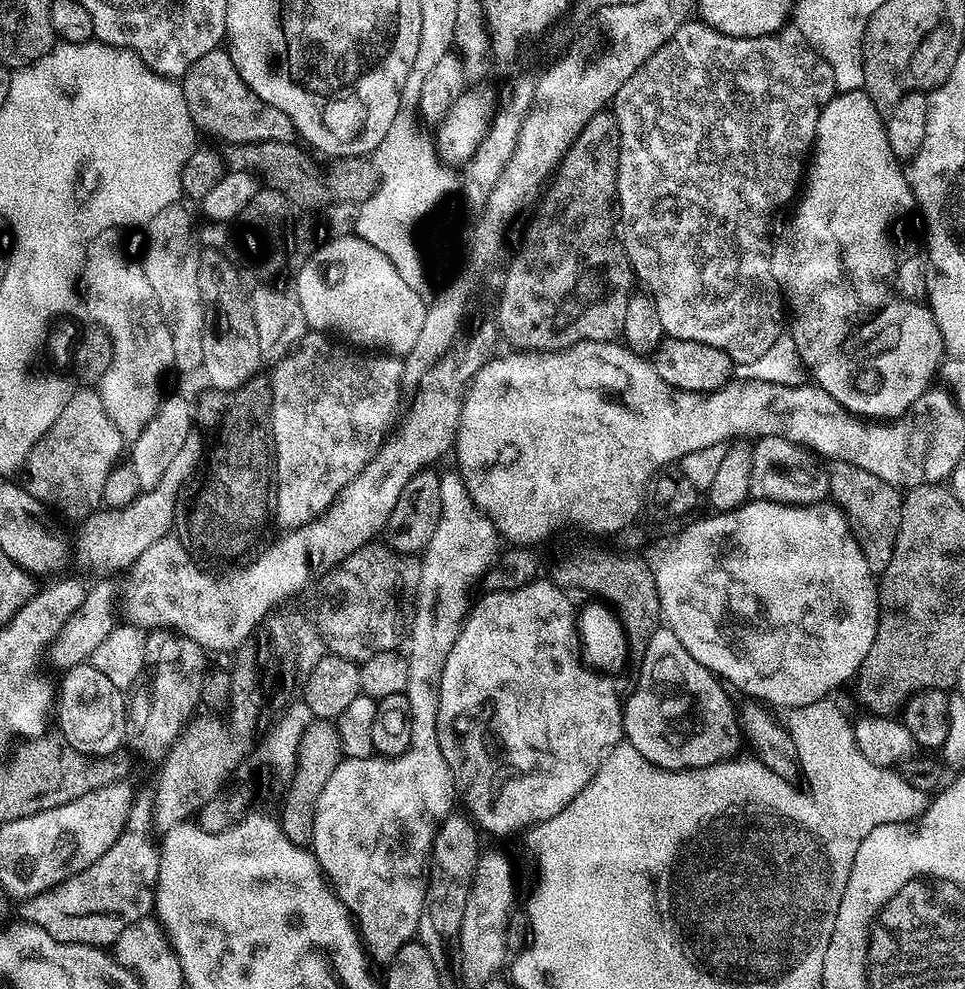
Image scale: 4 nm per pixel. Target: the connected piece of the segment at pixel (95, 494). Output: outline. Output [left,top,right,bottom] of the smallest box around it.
[26,387,126,522]

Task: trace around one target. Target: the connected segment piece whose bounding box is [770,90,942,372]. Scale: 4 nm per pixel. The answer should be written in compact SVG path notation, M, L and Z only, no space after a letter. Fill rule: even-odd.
M863 90L859 92L842 92L833 96L830 103L826 104L821 110L820 117L816 123L816 143L810 156L810 163L806 168L806 179L803 181L802 191L794 204L796 213L793 214L792 221L789 222L788 229L784 232L784 237L777 242L776 248L774 244L770 252L772 276L782 289L782 296L786 301L787 311L790 313L790 328L792 324L790 338L794 342L794 346L798 346L798 354L804 364L807 360L824 360L824 346L832 344L836 340L838 330L844 330L844 328L850 328L850 330L858 328L860 330L858 336L866 334L872 340L876 336L876 360L872 362L872 366L882 368L882 372L886 372L886 370L888 372L898 372L898 366L914 366L914 362L930 362L930 360L934 360L934 356L936 356L934 352L938 350L938 340L942 340L942 334L938 330L936 319L933 318L931 309L925 303L898 291L890 291L890 298L888 298L886 296L889 289L886 286L886 274L888 272L886 270L880 272L880 242L882 242L880 234L884 232L884 227L890 223L890 218L906 214L912 207L914 207L912 187L908 185L908 178L901 161L897 160L894 150L890 150L888 125L881 109L877 108L876 103ZM836 312L852 312L852 314L850 314L850 318L842 318L842 320L840 320L840 314L838 314L838 320L836 320Z

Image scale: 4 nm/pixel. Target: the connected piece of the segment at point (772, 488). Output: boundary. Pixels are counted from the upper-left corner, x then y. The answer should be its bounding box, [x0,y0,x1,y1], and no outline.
[747,436,829,504]

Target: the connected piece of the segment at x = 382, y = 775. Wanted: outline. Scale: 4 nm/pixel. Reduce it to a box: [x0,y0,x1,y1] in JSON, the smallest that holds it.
[311,606,469,961]

